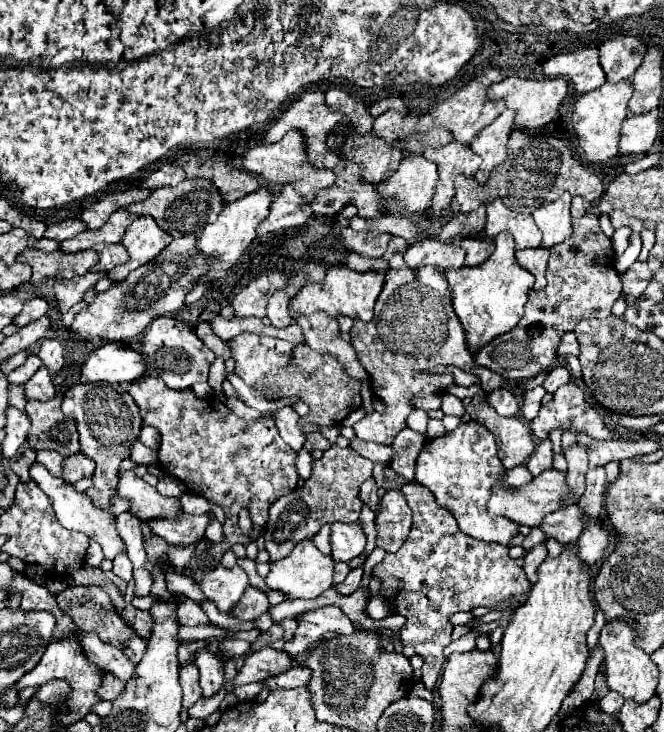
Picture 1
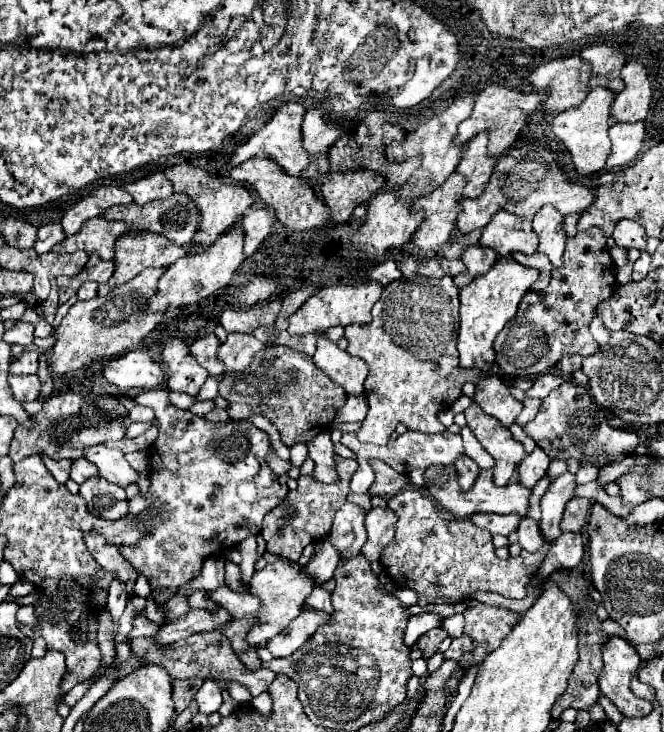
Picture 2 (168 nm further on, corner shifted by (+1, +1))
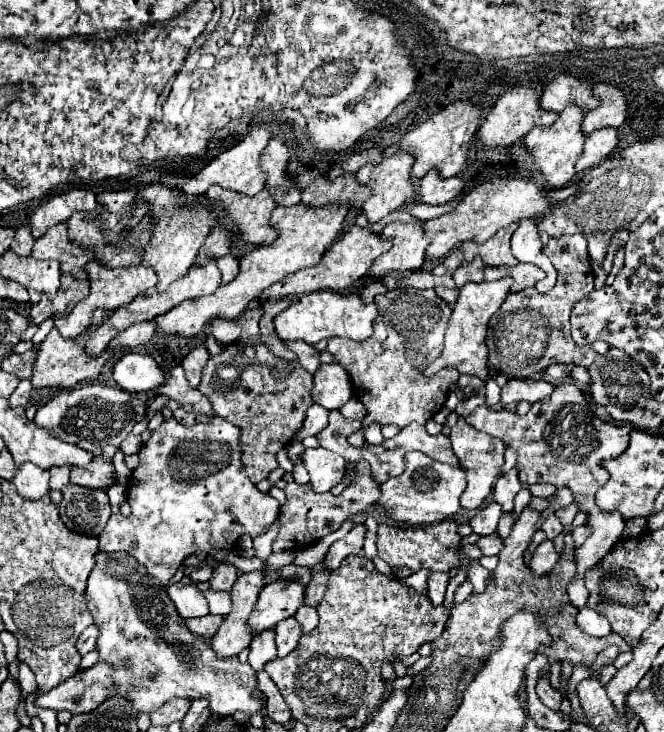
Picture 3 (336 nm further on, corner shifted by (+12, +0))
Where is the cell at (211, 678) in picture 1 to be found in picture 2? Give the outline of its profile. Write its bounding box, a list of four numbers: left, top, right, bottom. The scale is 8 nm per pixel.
[195,678,221,714]

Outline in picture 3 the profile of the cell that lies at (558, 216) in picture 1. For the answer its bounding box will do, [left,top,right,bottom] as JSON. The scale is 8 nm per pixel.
[512,219,556,291]

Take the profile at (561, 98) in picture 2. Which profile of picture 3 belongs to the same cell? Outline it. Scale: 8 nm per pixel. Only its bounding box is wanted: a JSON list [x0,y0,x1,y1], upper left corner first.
[476,83,558,149]

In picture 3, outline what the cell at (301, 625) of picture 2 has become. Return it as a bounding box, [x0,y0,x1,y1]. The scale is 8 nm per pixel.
[248,629,276,671]

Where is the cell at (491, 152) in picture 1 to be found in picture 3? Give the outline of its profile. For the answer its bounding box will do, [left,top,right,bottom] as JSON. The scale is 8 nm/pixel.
[418,171,464,205]

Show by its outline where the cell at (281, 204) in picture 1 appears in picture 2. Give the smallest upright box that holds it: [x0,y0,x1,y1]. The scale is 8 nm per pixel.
[241,208,279,256]

